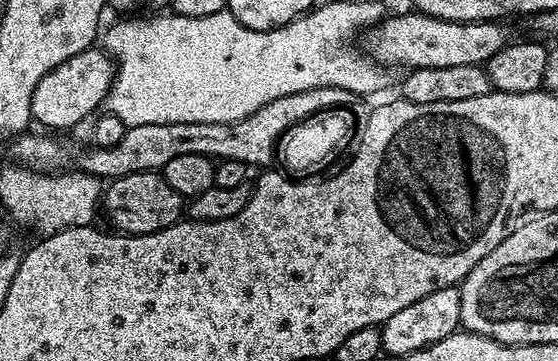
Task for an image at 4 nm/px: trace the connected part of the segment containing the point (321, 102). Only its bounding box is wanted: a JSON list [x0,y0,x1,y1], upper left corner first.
[78,87,357,179]

